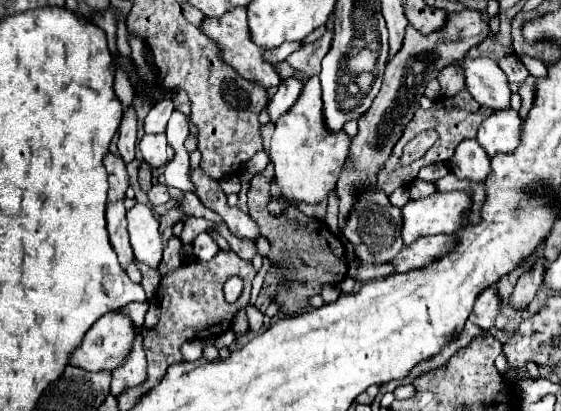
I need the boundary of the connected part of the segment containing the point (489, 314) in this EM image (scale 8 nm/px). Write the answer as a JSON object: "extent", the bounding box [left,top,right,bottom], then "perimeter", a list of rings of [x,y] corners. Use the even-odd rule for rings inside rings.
{"extent":[470,288,500,330],"perimeter":[[[486,288],[486,292],[482,292],[474,304],[474,312],[470,314],[470,322],[490,330],[494,326],[494,320],[500,312],[500,300],[498,300],[498,288]]]}

